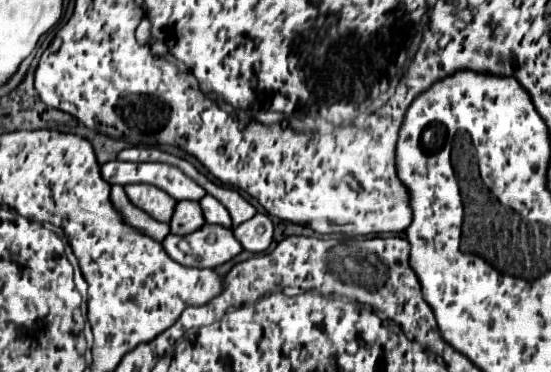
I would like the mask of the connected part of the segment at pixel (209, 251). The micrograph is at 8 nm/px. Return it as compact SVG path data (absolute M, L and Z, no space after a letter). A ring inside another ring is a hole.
M205 224L197 232L187 234L187 236L169 234L161 244L175 262L179 262L183 266L191 266L191 268L215 268L215 266L231 260L233 256L237 256L243 250L241 244L235 240L231 228L213 226L213 224ZM209 234L215 234L215 242L207 242ZM181 238L189 242L191 254L185 254L179 250L177 244Z

